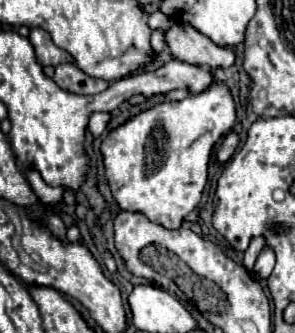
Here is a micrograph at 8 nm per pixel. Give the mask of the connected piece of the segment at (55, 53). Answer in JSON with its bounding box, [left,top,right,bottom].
[29,28,71,66]

